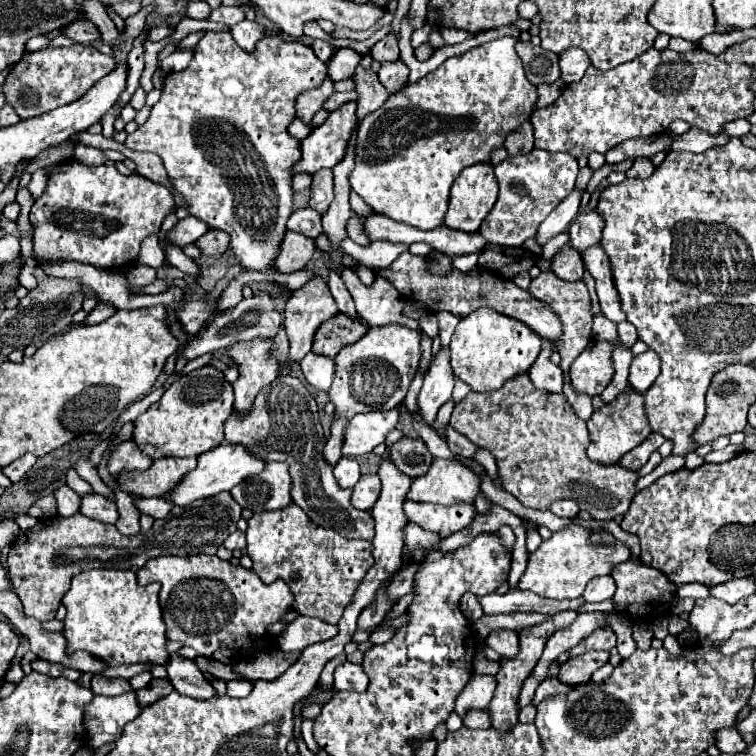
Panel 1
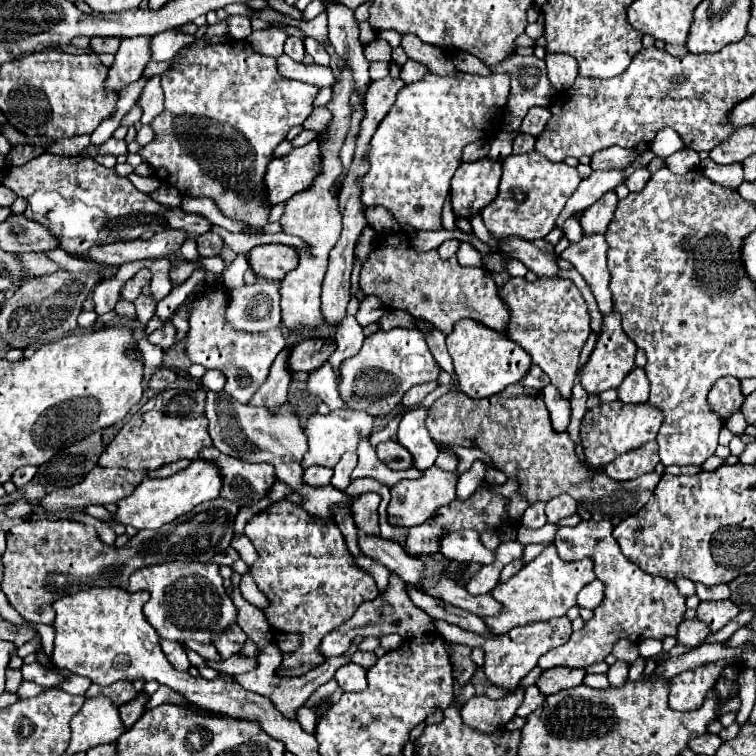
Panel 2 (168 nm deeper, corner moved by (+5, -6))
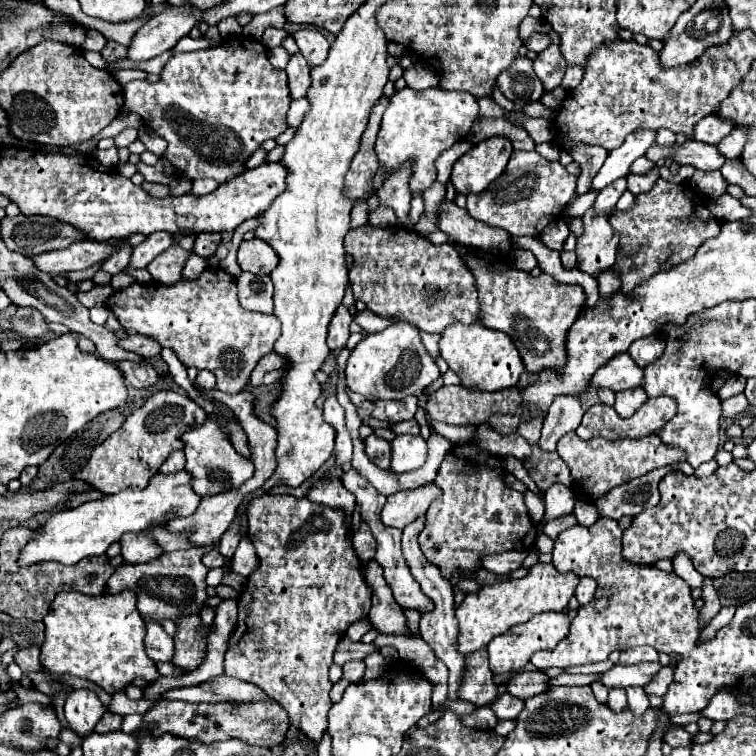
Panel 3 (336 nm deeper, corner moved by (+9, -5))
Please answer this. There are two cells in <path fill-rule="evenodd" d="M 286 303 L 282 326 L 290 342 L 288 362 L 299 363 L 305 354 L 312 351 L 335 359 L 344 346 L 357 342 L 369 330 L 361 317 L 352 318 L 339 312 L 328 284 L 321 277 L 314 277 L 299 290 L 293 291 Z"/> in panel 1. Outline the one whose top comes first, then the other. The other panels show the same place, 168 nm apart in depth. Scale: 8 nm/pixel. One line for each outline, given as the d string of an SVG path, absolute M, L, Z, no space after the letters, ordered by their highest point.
M314 277L299 290L293 291L286 303L282 326L284 326L290 342L288 362L299 363L305 354L312 352L315 333L321 324L337 315L339 310L328 284L321 277Z
M338 312L318 328L312 351L335 359L344 346L357 342L368 330L368 325L364 324L361 317L352 318Z

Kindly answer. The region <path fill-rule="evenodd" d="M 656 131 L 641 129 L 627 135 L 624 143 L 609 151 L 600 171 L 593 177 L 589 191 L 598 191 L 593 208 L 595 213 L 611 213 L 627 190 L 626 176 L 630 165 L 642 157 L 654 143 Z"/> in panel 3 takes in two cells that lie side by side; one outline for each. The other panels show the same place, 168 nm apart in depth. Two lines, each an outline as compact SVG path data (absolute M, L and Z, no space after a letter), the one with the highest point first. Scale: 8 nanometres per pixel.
M641 129L627 135L624 143L609 151L600 171L593 177L589 191L602 191L619 179L625 179L630 173L630 165L642 157L654 143L656 131Z
M619 179L602 191L599 191L594 202L595 213L611 213L615 210L617 201L622 197L622 193L627 190L627 181Z

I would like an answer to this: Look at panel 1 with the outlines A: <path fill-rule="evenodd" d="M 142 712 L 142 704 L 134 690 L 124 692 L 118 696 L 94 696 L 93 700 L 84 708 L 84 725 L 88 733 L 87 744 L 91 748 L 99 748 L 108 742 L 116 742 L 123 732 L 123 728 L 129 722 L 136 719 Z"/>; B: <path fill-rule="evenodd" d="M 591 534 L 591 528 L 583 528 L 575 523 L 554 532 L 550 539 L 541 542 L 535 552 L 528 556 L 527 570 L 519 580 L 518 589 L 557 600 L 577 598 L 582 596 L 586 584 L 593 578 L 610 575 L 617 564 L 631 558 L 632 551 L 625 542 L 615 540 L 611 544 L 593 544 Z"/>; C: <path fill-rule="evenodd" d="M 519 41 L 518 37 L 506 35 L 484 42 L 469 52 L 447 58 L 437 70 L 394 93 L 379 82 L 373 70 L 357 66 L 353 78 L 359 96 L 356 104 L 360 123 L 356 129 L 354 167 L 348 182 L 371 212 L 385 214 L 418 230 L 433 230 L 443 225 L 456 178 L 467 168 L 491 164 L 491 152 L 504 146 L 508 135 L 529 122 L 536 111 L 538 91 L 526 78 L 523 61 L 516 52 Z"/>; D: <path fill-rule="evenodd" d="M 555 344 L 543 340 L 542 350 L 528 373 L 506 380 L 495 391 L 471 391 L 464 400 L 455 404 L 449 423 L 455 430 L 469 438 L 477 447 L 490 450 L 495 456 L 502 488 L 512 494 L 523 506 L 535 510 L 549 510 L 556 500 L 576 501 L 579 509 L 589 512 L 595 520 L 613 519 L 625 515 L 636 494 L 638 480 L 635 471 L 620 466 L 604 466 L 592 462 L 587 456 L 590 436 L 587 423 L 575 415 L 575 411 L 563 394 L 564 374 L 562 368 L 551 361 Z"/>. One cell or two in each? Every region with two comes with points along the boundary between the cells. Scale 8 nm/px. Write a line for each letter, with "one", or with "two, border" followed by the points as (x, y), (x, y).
A: one
B: one
C: two, border (392, 93), (379, 107), (370, 111), (360, 121)
D: two, border (528, 373), (528, 378), (538, 388), (551, 392), (561, 391)

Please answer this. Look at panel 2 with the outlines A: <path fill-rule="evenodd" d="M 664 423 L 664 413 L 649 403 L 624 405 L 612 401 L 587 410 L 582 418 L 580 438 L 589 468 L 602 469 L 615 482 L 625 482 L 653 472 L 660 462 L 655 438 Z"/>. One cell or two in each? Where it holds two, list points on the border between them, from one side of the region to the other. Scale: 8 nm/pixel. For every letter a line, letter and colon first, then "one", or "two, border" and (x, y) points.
A: two, border (654, 441), (648, 441), (638, 447), (620, 453), (602, 468)

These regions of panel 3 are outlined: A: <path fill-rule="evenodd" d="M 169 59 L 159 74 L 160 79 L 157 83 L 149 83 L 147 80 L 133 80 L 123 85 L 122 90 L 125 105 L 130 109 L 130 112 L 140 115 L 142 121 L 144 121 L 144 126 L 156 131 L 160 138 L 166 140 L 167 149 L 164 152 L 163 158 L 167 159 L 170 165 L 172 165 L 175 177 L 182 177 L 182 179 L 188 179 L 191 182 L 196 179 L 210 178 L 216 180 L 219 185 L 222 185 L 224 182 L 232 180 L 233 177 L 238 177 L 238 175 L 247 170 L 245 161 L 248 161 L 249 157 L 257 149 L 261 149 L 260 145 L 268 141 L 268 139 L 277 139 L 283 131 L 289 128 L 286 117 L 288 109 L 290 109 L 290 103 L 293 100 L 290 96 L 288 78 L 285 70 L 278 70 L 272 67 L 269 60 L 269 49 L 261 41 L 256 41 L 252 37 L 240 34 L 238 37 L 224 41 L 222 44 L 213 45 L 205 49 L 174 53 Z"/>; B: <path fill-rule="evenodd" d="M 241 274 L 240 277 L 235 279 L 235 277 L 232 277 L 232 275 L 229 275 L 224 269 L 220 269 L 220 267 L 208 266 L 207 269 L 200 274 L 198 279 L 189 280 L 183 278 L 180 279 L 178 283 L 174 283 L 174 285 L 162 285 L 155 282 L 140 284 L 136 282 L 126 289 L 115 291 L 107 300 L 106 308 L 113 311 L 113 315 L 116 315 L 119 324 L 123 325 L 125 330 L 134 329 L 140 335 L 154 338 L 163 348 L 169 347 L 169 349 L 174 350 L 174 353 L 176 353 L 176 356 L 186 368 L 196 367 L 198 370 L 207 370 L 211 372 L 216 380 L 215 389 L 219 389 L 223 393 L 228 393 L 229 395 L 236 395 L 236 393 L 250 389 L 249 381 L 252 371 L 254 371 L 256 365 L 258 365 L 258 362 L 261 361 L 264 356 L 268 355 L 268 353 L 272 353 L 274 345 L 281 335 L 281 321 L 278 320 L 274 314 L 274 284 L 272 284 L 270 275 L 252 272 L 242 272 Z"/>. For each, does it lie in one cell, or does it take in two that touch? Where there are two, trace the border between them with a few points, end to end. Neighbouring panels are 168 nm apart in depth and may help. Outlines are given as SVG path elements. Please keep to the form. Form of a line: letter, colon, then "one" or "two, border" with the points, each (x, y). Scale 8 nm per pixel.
A: one
B: two, border (235, 279), (237, 300), (244, 309), (274, 316)

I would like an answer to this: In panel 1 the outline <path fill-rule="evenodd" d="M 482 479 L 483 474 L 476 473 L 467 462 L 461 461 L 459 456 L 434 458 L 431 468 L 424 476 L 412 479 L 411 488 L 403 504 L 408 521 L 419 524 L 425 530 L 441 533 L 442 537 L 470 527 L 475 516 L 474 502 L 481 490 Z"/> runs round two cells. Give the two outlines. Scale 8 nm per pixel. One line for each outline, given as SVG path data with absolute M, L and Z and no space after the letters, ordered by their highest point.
M459 456L434 458L433 464L424 476L412 479L411 488L406 499L415 502L428 502L440 506L455 506L455 504L474 504L475 498L481 490L483 474L476 473L467 462L461 461Z
M406 499L403 510L408 521L419 524L425 530L441 533L442 537L448 537L453 532L470 527L476 508L474 504L440 506Z

